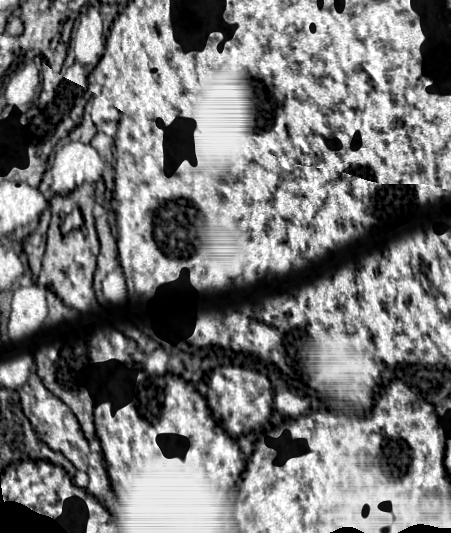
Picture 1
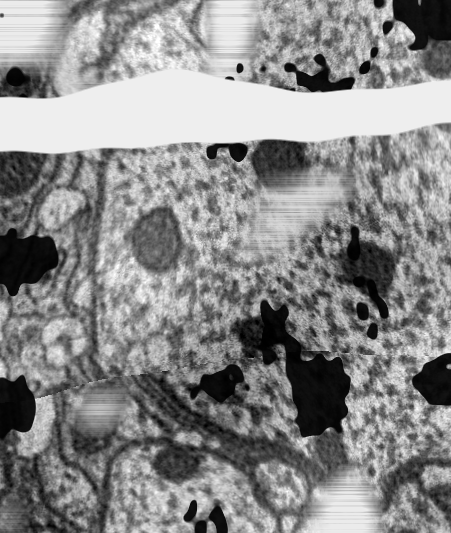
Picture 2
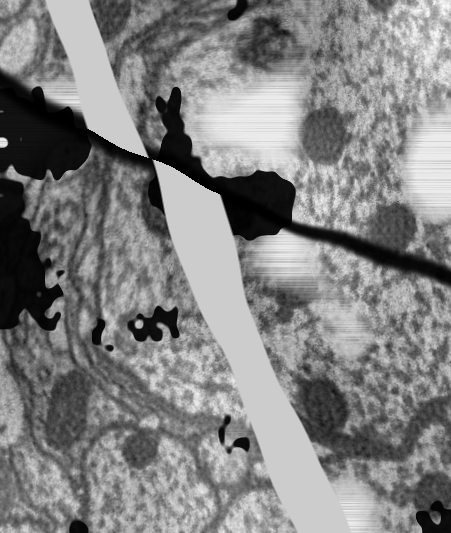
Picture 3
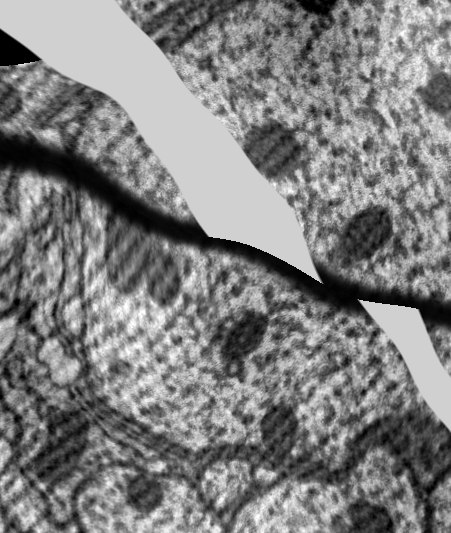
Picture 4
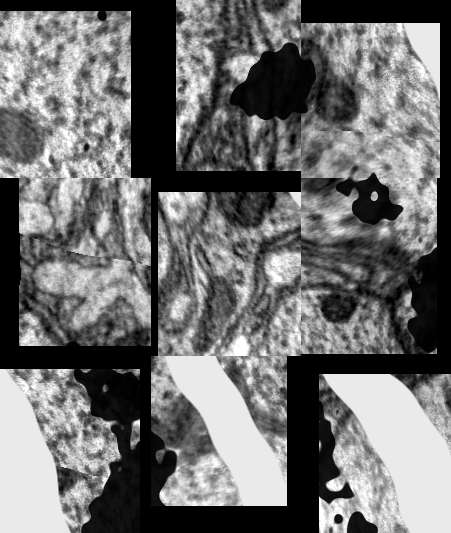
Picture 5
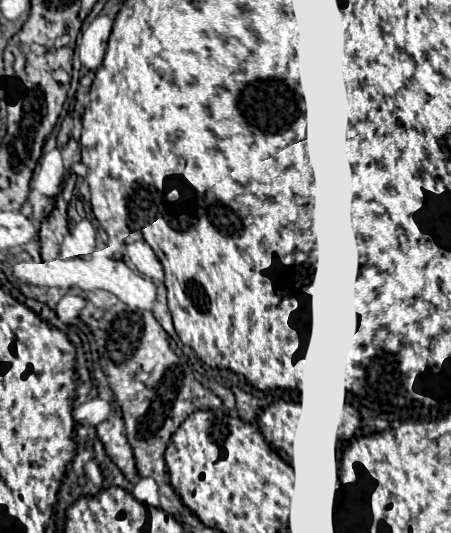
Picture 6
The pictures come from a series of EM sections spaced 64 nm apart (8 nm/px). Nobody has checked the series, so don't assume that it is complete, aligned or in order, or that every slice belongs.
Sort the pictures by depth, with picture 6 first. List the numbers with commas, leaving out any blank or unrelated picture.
6, 5, 4, 1, 3, 2

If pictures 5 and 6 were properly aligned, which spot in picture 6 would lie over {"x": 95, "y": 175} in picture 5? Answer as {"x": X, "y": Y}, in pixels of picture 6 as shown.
{"x": 427, "y": 123}

